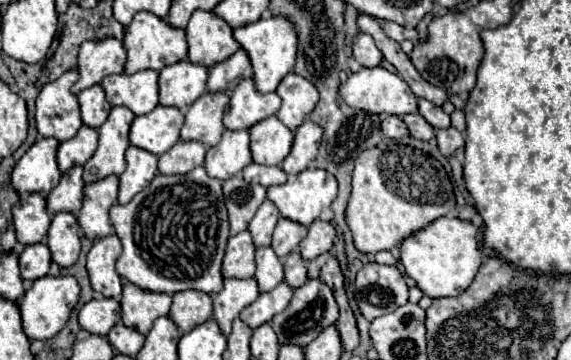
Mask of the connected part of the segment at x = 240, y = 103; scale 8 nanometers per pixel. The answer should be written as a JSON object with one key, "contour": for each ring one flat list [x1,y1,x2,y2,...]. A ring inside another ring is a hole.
{"contour":[[243,79,231,91,231,103,225,111,223,125,229,131,251,129,255,123,275,115,281,107,281,97,277,93,259,93,253,79]]}

